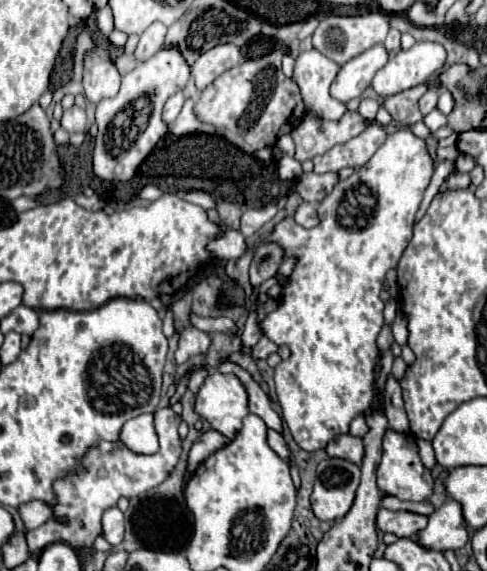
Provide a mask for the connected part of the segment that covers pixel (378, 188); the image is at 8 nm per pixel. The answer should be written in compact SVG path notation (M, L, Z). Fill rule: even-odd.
M400 129L388 135L382 147L374 153L374 157L366 165L358 167L348 179L340 181L334 187L334 191L320 203L318 227L304 229L298 223L294 223L292 217L286 217L274 227L272 235L268 237L270 241L278 241L286 249L286 257L298 257L294 273L282 287L280 305L274 311L266 313L266 317L258 321L258 327L264 331L268 339L278 346L286 345L292 351L286 361L276 365L274 381L276 395L282 407L282 417L288 423L294 441L304 451L324 449L328 441L342 433L348 433L350 421L356 419L362 411L366 411L372 401L374 363L378 355L376 335L384 323L384 301L380 299L380 291L384 287L386 271L398 265L398 259L412 237L414 215L432 179L432 173L434 165L432 157L428 155L426 143L412 131ZM360 183L366 183L372 195L376 197L376 215L372 215L364 227L352 229L340 221L340 205L346 197L346 191Z

